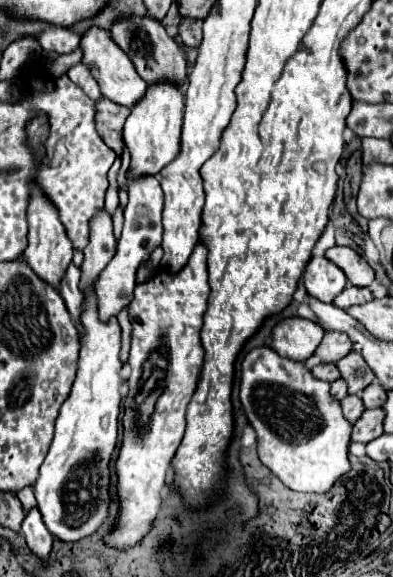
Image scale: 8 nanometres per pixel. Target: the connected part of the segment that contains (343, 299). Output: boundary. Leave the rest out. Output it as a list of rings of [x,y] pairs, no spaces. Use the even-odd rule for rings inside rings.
[[[346,285],[346,289],[344,289],[332,303],[346,311],[346,309],[352,307],[352,305],[362,305],[362,303],[368,303],[368,301],[372,301],[372,299],[374,299],[374,297],[372,297],[372,293],[370,293],[368,287],[362,289],[362,287]]]

